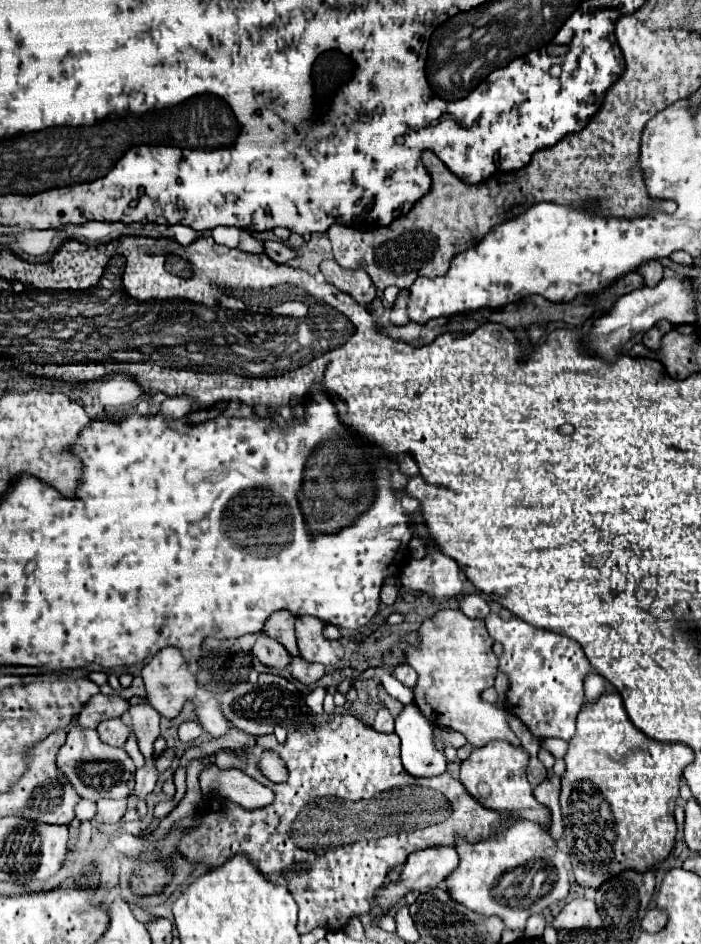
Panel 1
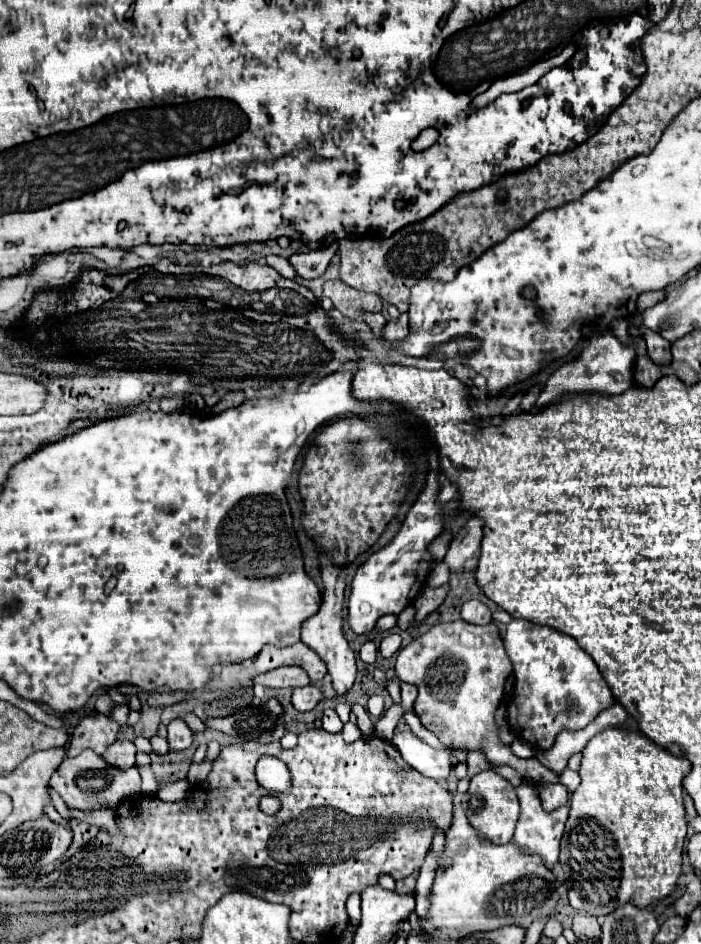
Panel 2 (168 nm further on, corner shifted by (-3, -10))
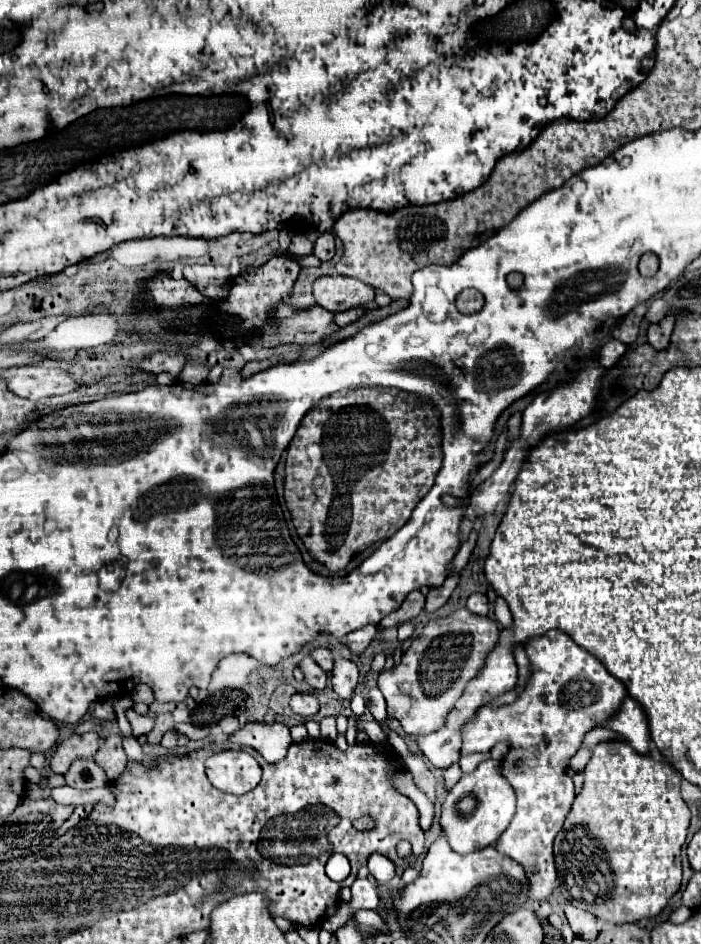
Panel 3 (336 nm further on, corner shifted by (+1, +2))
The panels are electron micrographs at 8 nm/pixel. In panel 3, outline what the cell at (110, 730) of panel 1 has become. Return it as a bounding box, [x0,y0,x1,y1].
[93,735,127,781]

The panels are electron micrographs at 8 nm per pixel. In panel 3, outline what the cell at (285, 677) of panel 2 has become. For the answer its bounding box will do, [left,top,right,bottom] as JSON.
[299,657,327,689]

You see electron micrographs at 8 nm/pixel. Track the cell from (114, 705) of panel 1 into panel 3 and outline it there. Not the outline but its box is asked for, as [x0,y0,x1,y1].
[49,731,101,775]

